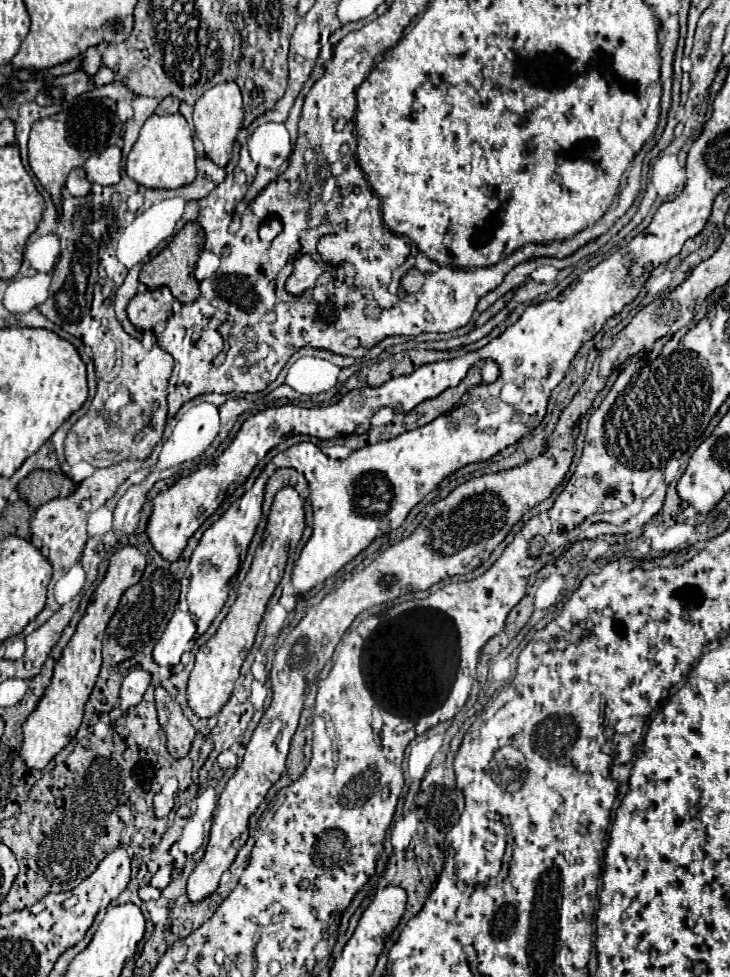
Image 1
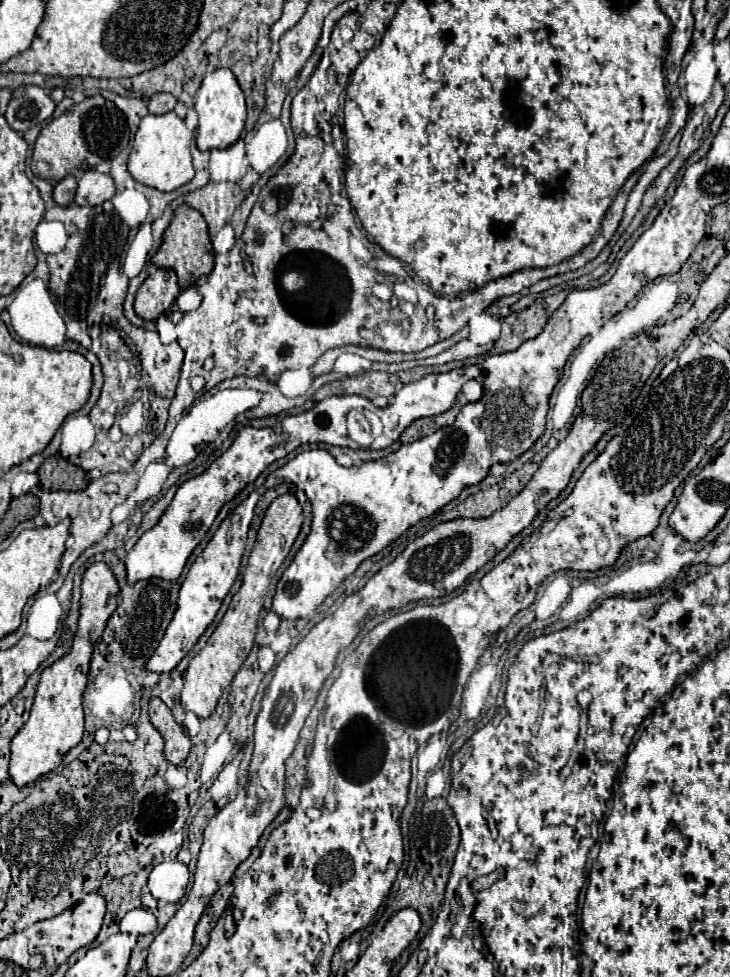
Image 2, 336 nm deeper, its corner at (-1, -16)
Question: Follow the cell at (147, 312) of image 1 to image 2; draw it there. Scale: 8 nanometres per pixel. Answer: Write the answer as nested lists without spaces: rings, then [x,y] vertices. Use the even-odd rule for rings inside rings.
[[[157,268],[137,290],[135,296],[135,312],[137,316],[145,320],[155,320],[163,312],[169,310],[169,306],[179,296],[179,284],[175,270],[169,268]]]

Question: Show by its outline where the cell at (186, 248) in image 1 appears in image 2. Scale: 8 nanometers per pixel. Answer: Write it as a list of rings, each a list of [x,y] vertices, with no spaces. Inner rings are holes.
[[[181,204],[177,206],[169,228],[163,234],[163,242],[159,246],[159,250],[151,256],[151,262],[157,268],[173,268],[177,272],[179,278],[179,286],[181,288],[189,288],[195,280],[199,280],[201,276],[207,276],[213,270],[213,246],[209,240],[209,232],[207,232],[207,222],[201,216],[199,210],[191,208],[189,204]]]

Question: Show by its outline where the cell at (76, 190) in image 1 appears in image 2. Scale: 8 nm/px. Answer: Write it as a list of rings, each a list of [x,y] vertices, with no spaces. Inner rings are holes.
[[[67,174],[63,180],[59,180],[55,186],[53,186],[53,200],[59,204],[59,206],[71,206],[73,204],[73,198],[75,198],[75,184],[77,184],[77,178],[75,174]]]

